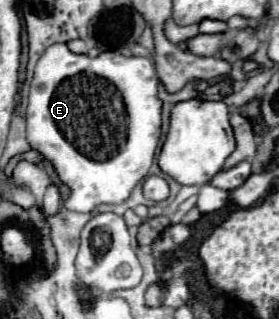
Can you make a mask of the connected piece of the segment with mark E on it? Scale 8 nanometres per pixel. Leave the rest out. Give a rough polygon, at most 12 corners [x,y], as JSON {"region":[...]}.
{"region":[[45,50],[27,140],[67,210],[147,176],[163,102],[149,58]]}

